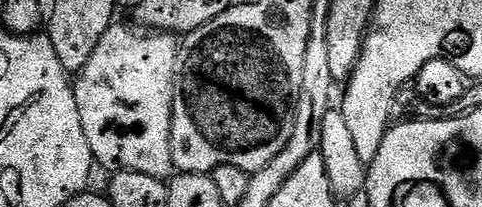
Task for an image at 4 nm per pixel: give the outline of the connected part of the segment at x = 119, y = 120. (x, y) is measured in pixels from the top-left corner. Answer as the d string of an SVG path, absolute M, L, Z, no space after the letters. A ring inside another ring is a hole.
M113 23L109 31L101 35L101 43L97 43L89 63L85 63L85 67L74 78L73 88L77 111L81 114L81 128L85 130L85 139L89 139L96 162L104 165L107 171L141 171L141 175L167 179L176 172L171 154L171 124L180 42L170 33L140 31L119 24Z

